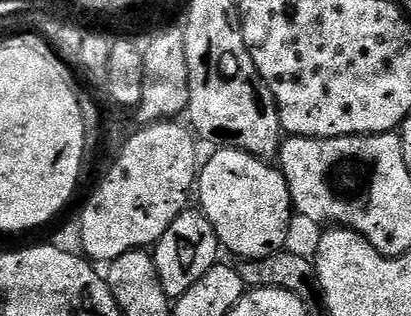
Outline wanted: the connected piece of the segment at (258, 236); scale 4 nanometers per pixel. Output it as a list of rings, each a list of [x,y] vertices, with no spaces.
[[[218,147],[217,152],[209,161],[202,163],[199,168],[199,175],[195,185],[196,199],[201,199],[200,211],[211,222],[215,230],[220,247],[225,248],[245,260],[258,260],[274,256],[276,252],[282,251],[289,240],[289,223],[295,220],[295,209],[293,199],[289,193],[289,187],[285,181],[280,167],[273,168],[268,159],[260,156],[253,156],[242,148]]]

